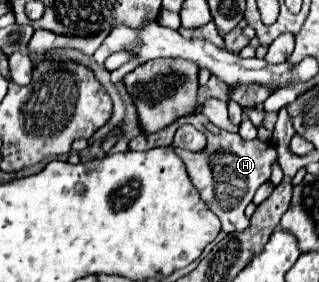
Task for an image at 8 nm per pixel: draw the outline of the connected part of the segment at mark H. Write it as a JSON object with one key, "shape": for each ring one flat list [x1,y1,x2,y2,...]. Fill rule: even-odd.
{"shape":[[202,112,192,114,192,116,182,116,180,120,176,120,168,128,162,128,160,132,140,134,140,136,132,138,128,146,130,146,130,150,170,146,176,128,180,128,182,124,192,124,206,136,206,148,200,150,200,152,176,150,176,154,184,160,186,172,188,172,192,184,196,186,196,190,200,192,202,200,220,218,222,230,226,234,248,228,250,220,246,218,244,208,252,202,256,188,270,178,270,166,278,158,274,146,270,142,260,142,258,138,256,140,242,140,240,134,232,134,232,132,226,132,226,130,214,126]]}

